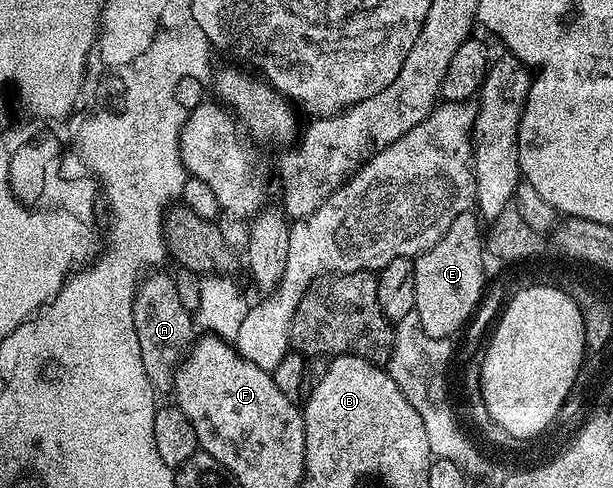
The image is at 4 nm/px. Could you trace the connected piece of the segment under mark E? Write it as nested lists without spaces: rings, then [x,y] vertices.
[[[475,212],[459,213],[446,227],[438,243],[419,254],[414,261],[415,313],[426,331],[426,335],[437,339],[452,339],[456,332],[469,324],[470,318],[481,302],[486,289],[484,281],[484,257],[486,243],[482,238],[482,227],[476,223]]]

